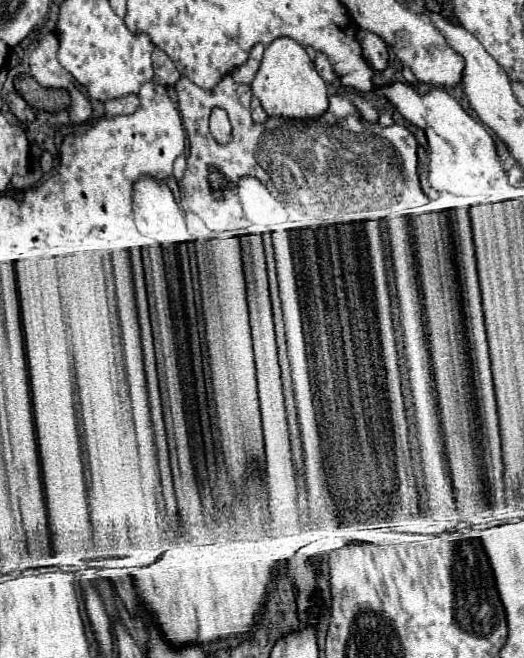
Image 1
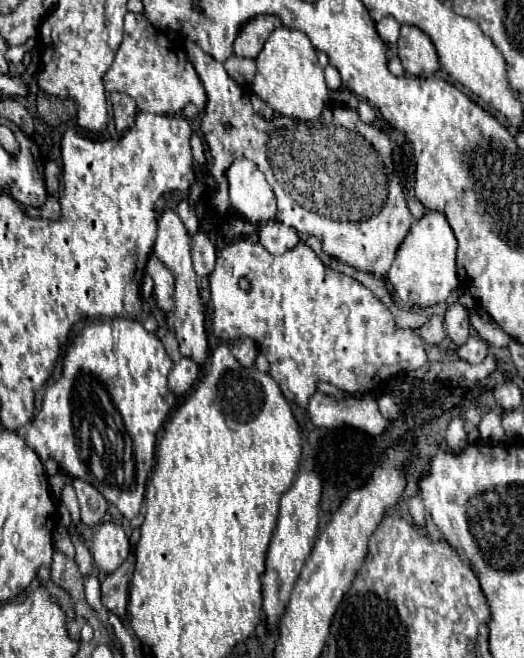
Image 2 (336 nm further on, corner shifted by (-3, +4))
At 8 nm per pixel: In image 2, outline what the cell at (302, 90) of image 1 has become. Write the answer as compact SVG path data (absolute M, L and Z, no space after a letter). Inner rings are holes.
M277 27L255 61L257 75L251 85L252 92L265 103L269 103L275 113L301 121L311 121L317 119L329 105L330 90L325 85L323 67L319 65L317 53L305 33L287 27Z

